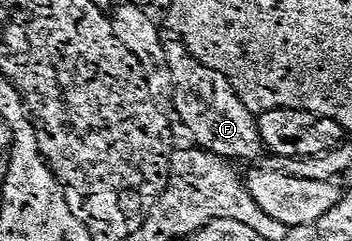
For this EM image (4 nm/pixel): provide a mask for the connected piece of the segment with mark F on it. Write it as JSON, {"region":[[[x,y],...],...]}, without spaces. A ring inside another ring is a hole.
{"region":[[[179,38],[164,39],[165,62],[169,62],[169,71],[173,74],[175,102],[173,112],[179,115],[181,123],[192,136],[194,147],[222,156],[224,160],[255,160],[264,155],[265,147],[259,133],[259,121],[256,113],[245,106],[242,98],[233,90],[229,78],[217,70],[202,64],[187,49]]]}

